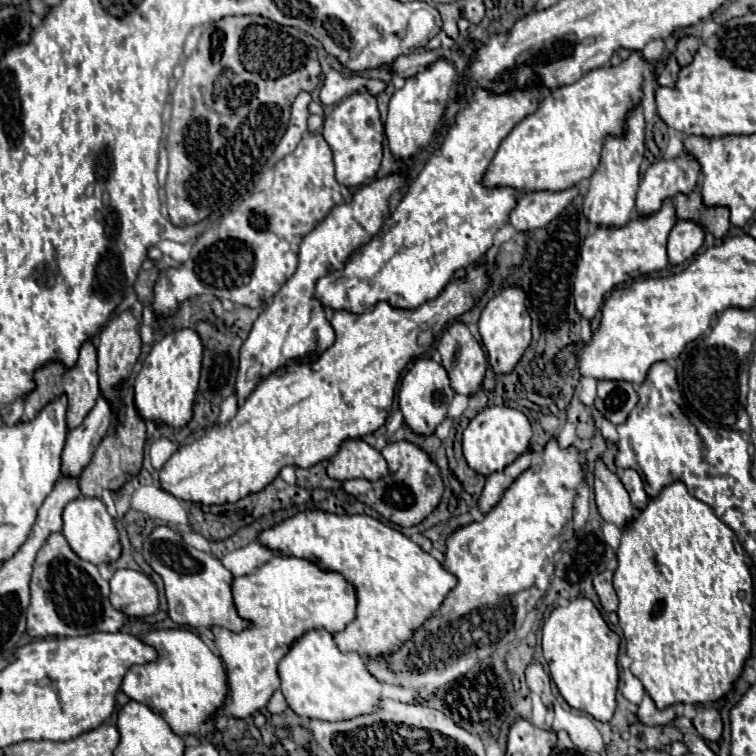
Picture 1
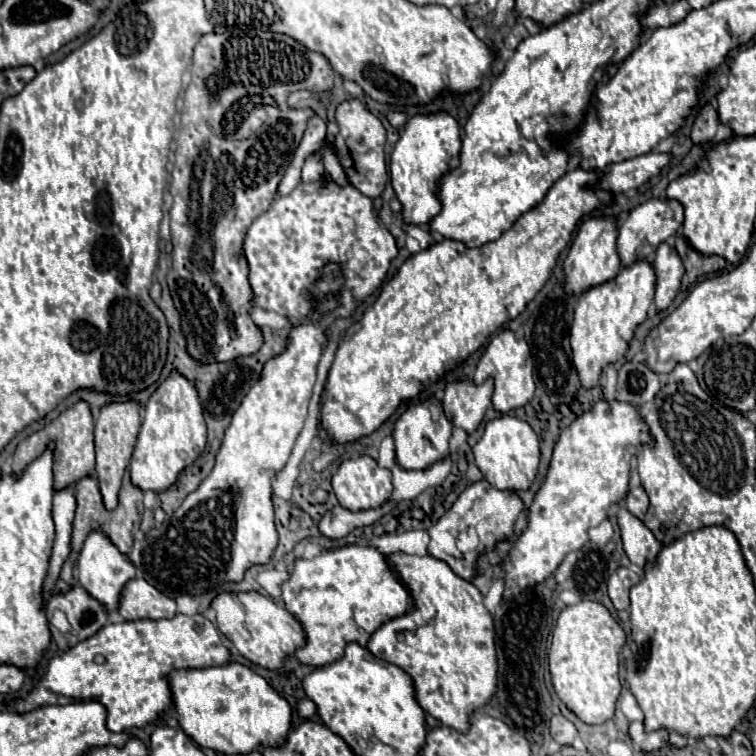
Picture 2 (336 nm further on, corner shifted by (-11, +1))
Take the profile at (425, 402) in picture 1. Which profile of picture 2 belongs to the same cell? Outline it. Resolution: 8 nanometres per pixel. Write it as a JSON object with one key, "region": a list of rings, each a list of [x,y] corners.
{"region":[[[435,397],[421,401],[421,403],[411,403],[407,407],[407,411],[397,419],[395,429],[393,429],[397,463],[403,469],[425,469],[425,467],[433,465],[435,461],[447,457],[451,429],[453,429],[453,423],[445,417],[443,407]]]}

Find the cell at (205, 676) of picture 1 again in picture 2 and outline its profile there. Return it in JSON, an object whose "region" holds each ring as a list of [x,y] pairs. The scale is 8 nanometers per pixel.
{"region":[[[229,661],[205,669],[177,669],[167,675],[179,725],[199,745],[227,755],[281,745],[291,727],[291,705],[249,667]]]}

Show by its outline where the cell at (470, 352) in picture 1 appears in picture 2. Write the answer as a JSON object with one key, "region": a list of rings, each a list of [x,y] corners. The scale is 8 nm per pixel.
{"region":[[[471,379],[447,383],[443,397],[443,409],[447,419],[467,433],[475,431],[483,421],[487,407],[491,405],[491,393],[493,379],[487,379],[481,385],[475,385]]]}

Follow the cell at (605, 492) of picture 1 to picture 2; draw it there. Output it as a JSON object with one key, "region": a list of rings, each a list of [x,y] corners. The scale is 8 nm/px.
{"region":[[[621,507],[619,515],[617,515],[617,523],[621,529],[623,547],[625,547],[629,561],[639,567],[643,567],[647,561],[653,561],[661,549],[661,543],[643,525],[643,521],[637,519],[635,515],[631,515],[625,507]]]}

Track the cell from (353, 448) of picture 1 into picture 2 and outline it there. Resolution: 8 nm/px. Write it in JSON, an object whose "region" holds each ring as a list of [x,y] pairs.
{"region":[[[373,457],[343,461],[333,475],[333,491],[339,503],[349,511],[375,509],[391,499],[391,471],[377,465]]]}

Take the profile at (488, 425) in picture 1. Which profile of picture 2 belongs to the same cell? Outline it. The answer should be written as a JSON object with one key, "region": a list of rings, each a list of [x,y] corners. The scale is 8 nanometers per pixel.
{"region":[[[501,415],[485,425],[483,437],[473,447],[475,463],[481,469],[483,477],[497,489],[529,489],[537,475],[539,467],[539,437],[531,425],[513,415]]]}

